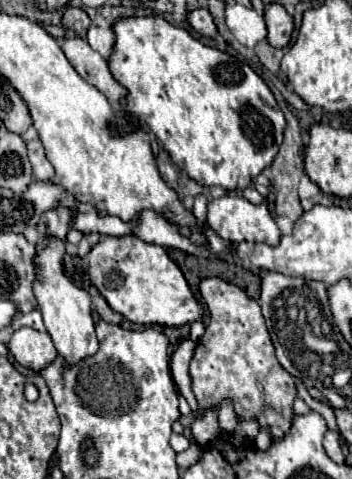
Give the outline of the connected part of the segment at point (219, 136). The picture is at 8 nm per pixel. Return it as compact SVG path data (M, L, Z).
M159 16L125 18L115 24L115 48L109 68L119 84L127 88L123 110L139 118L169 152L171 160L203 186L245 190L275 158L283 142L283 112L269 86L241 60L195 40L187 30L169 24Z

